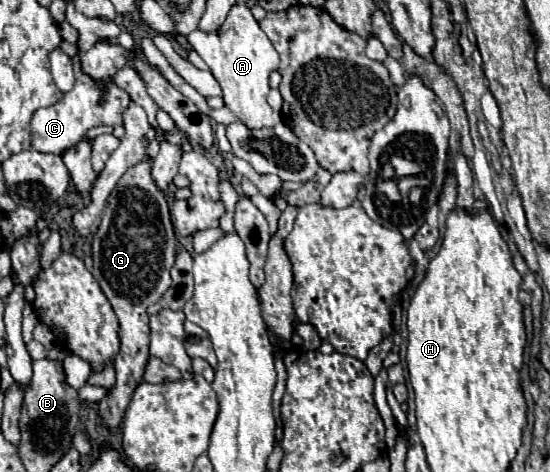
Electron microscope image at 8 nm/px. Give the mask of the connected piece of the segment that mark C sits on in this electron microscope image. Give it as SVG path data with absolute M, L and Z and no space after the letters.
M79 56L73 58L73 66L75 66L75 86L71 92L65 92L61 96L61 100L49 108L39 108L31 120L31 148L37 152L45 152L45 154L63 154L65 150L73 148L73 144L77 144L81 140L81 136L95 126L101 124L109 124L109 126L121 126L123 118L121 112L127 108L127 104L131 102L129 94L121 88L117 88L115 84L109 84L105 94L99 94L95 82L81 72L81 64L79 64Z

